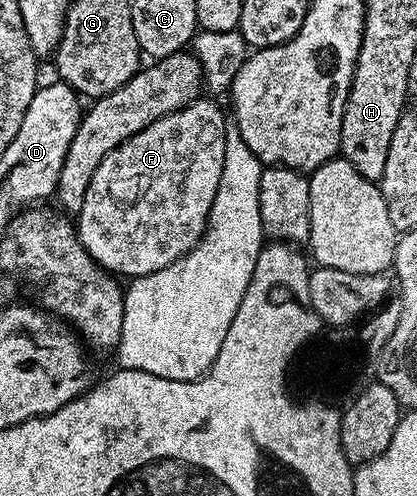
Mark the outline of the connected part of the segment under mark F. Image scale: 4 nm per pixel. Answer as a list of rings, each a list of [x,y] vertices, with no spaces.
[[[193,101],[184,110],[178,110],[169,116],[161,116],[161,120],[141,128],[141,132],[137,132],[132,138],[110,150],[105,156],[105,160],[101,160],[101,164],[97,164],[97,172],[93,172],[93,180],[89,180],[89,188],[85,188],[85,200],[77,215],[77,229],[81,244],[87,249],[89,256],[93,256],[93,260],[112,275],[124,276],[123,274],[127,274],[128,279],[133,279],[152,274],[173,264],[181,256],[185,256],[203,239],[203,234],[207,230],[207,217],[213,208],[213,200],[217,196],[217,188],[221,184],[221,172],[225,168],[225,132],[229,121],[225,110],[225,115],[223,115],[223,110],[217,103],[203,101]]]

